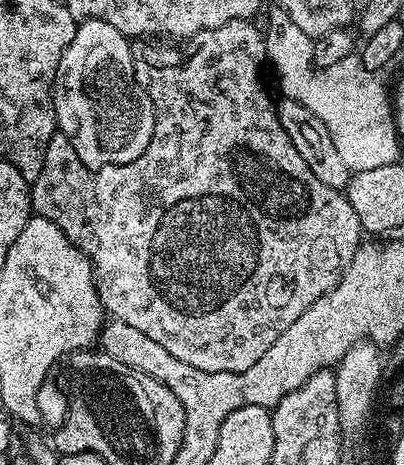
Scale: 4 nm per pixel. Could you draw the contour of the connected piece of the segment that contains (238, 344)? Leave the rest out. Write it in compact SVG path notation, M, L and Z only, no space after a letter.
M233 19L229 23L221 23L221 27L213 27L209 31L201 31L196 37L190 38L188 45L191 46L187 49L188 54L182 53L179 49L174 49L171 45L155 45L159 43L151 39L136 40L131 47L131 54L135 60L135 74L141 83L145 96L151 100L151 108L153 110L153 124L149 147L145 147L145 151L141 151L141 155L137 155L137 159L133 159L133 163L128 165L110 165L100 169L90 169L84 165L73 163L69 139L63 133L56 131L49 139L49 147L45 147L45 164L41 167L41 175L37 175L37 179L30 182L29 185L31 190L31 208L34 216L44 217L53 223L57 223L57 227L61 227L61 231L65 231L67 238L91 260L91 268L95 270L95 286L99 291L99 298L103 303L104 310L114 320L129 323L129 327L137 327L137 331L142 331L144 335L149 335L149 339L154 339L156 343L161 343L161 347L165 347L165 351L169 351L169 355L174 355L176 359L181 359L183 363L189 363L191 367L197 367L201 371L209 371L210 373L220 373L221 371L233 371L236 373L237 371L245 371L249 367L253 367L253 363L257 363L257 359L261 359L261 355L265 355L265 351L269 351L269 347L273 347L273 343L277 343L277 339L281 339L281 334L284 331L289 331L289 327L293 327L293 323L297 323L297 319L301 319L301 315L305 315L305 311L309 311L309 307L313 307L313 303L317 303L317 299L321 299L321 295L328 293L343 278L343 272L349 267L353 255L360 247L361 238L364 236L361 223L357 219L357 211L353 211L346 192L334 189L333 187L325 187L325 183L321 183L321 179L317 179L317 175L313 175L309 163L305 163L305 159L301 159L301 154L297 152L297 147L293 147L289 135L285 135L285 127L281 127L276 106L273 104L273 101L271 105L266 91L263 90L262 83L259 82L259 68L265 65L267 61L267 42L264 30L260 26L258 29L254 25L255 23L251 19L245 21Z

